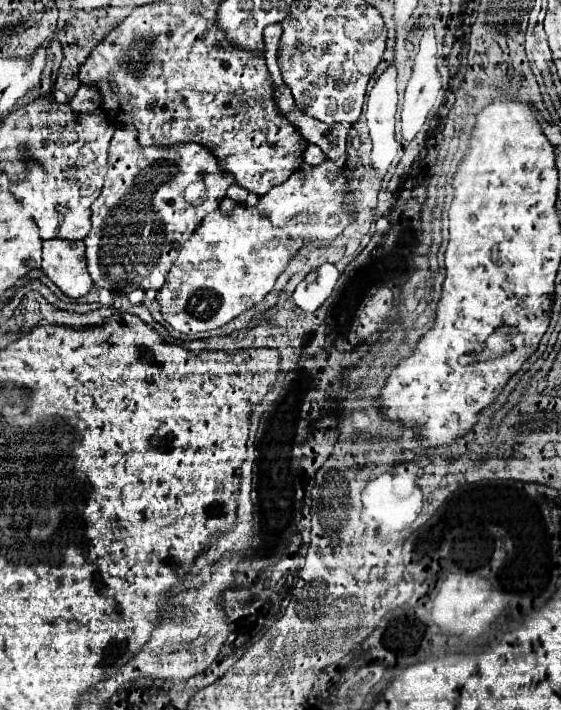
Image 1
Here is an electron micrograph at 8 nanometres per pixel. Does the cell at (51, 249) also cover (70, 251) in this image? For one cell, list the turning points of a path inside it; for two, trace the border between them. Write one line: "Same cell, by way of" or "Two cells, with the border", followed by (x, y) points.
Same cell, by way of (61, 249)

